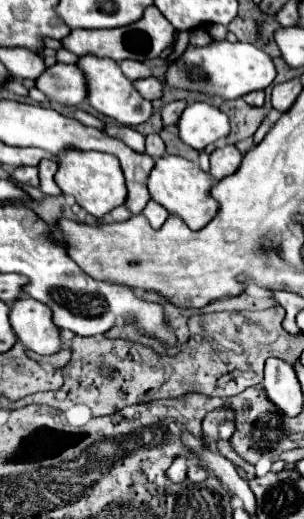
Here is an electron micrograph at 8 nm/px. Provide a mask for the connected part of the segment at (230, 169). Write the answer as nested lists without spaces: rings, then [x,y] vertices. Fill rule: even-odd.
[[[226,145],[224,149],[216,149],[210,155],[210,175],[214,179],[224,179],[232,175],[242,163],[242,153],[234,145]]]

